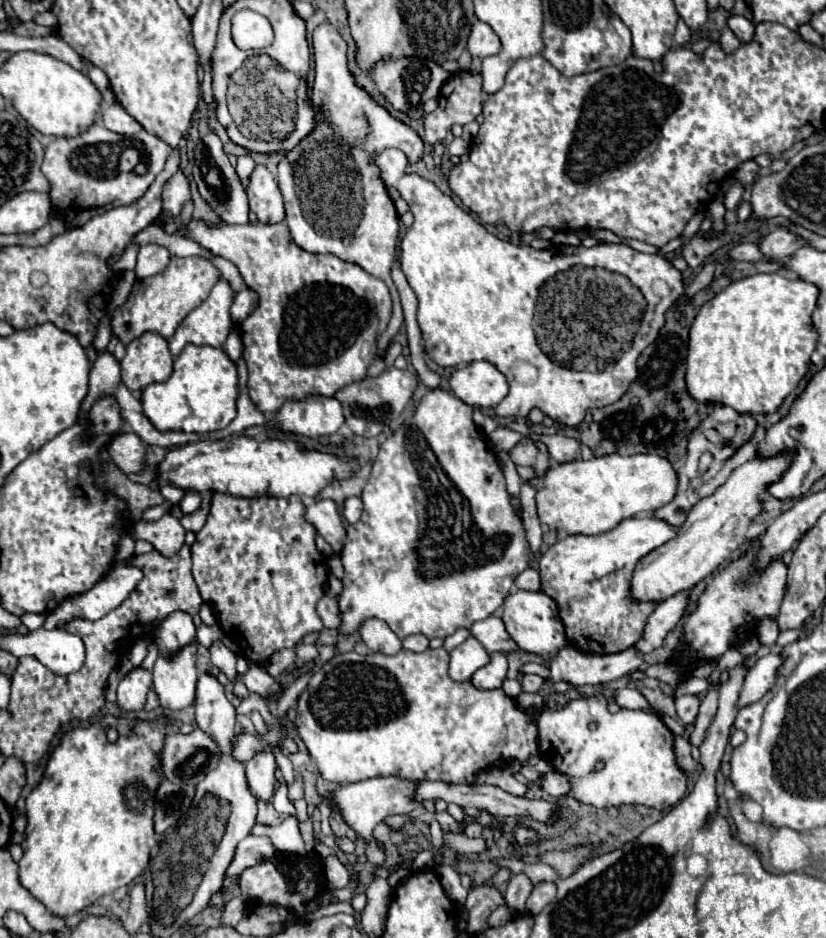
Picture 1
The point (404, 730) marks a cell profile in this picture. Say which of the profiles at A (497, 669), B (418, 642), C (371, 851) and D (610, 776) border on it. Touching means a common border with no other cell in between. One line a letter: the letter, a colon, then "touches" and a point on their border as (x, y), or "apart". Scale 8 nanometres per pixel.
A: touches (483, 688)
B: touches (415, 650)
C: apart
D: touches (537, 738)

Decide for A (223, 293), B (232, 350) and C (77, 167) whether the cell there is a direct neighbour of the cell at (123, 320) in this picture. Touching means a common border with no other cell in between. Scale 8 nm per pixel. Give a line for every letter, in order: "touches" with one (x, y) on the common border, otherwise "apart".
A: touches (194, 308)
B: apart
C: apart

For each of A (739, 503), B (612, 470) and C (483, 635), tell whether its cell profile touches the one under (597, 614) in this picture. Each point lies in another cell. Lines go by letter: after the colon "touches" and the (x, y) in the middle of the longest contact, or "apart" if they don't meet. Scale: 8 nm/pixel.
A: touches (636, 565)
B: touches (609, 530)
C: apart

